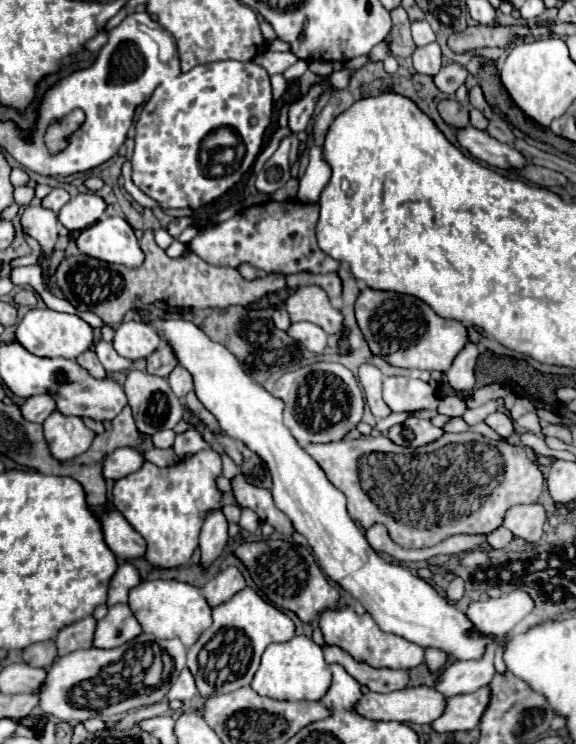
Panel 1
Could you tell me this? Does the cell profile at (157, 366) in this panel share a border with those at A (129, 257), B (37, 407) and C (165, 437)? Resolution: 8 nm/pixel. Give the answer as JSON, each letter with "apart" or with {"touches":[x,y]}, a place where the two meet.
{"A":"apart","B":"apart","C":"apart"}

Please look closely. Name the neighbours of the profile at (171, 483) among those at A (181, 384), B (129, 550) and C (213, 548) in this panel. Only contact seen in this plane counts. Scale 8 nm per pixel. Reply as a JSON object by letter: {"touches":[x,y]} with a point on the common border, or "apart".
{"A":"apart","B":{"touches":[133,529]},"C":{"touches":[201,526]}}

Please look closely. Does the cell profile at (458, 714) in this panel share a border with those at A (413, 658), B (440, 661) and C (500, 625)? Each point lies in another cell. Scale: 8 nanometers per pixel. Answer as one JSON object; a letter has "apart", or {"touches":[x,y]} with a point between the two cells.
{"A":"apart","B":"apart","C":"apart"}

